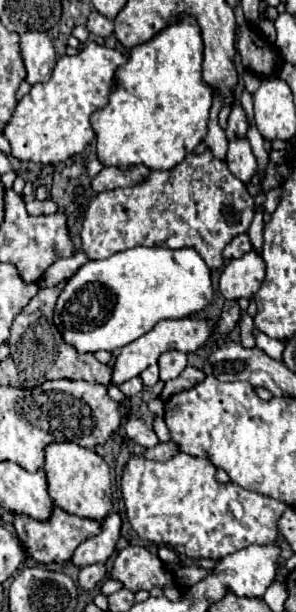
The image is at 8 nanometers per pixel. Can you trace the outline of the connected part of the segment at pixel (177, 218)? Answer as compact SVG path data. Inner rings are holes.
M210 150L204 154L188 154L172 170L154 170L150 178L138 186L116 188L110 192L96 194L86 212L82 228L82 248L90 260L102 260L116 252L134 248L134 246L164 246L164 248L194 248L210 270L222 266L224 246L238 234L248 232L248 226L254 218L254 198L248 194L244 182L240 182L226 168L224 160L214 158Z

